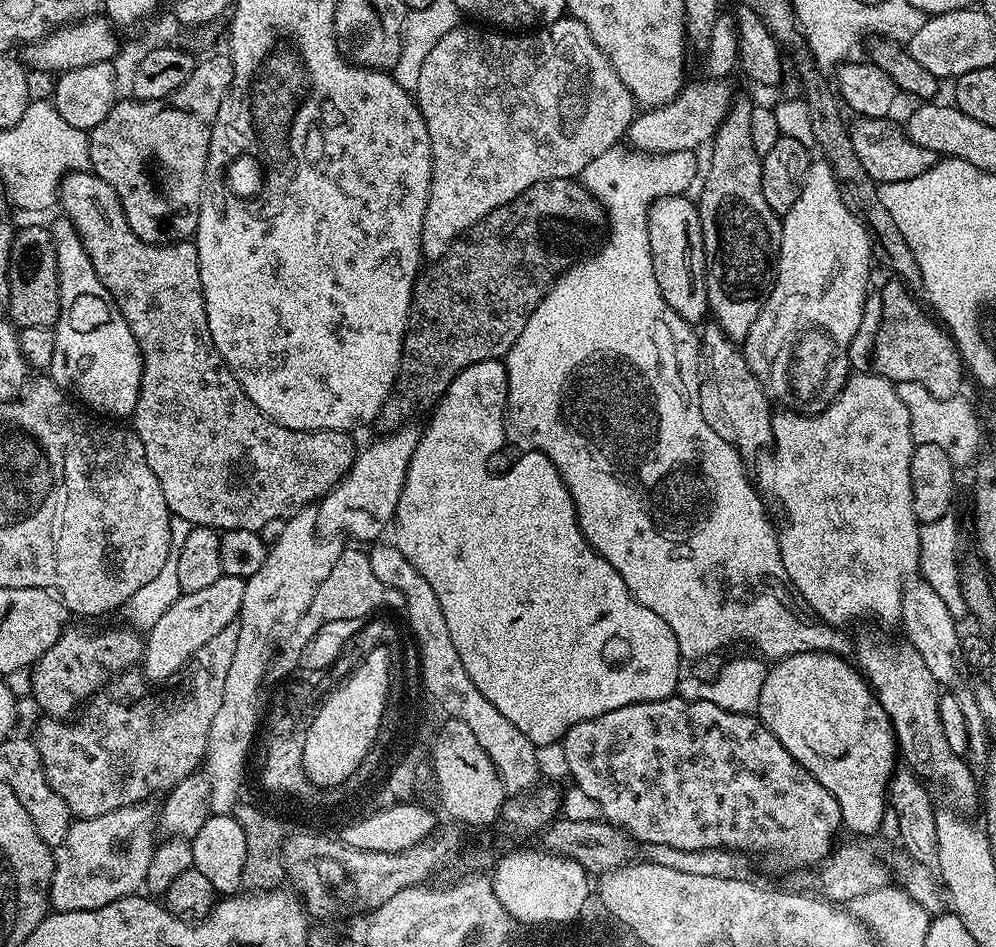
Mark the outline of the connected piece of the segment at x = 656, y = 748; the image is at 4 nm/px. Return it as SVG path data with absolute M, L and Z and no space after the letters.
M673 694L666 700L655 700L654 702L638 702L630 706L622 706L618 710L600 712L598 718L589 720L577 720L574 726L568 728L568 733L562 739L564 746L564 760L568 763L568 772L576 779L578 787L584 791L585 801L591 802L599 808L601 817L609 824L627 833L633 841L640 840L641 845L661 844L662 846L674 846L678 850L710 850L711 848L723 848L741 854L748 852L765 852L773 856L780 863L780 868L787 874L795 873L797 870L812 870L816 865L827 859L837 843L836 831L841 831L840 807L818 782L797 762L774 738L774 734L755 715L746 712L727 712L722 706L714 706L714 702L694 702L693 700L681 700L679 695Z

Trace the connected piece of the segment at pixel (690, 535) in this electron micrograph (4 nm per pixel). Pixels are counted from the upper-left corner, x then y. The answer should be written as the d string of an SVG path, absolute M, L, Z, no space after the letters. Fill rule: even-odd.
M617 146L606 150L606 154L598 154L598 158L594 158L594 162L590 162L590 166L584 168L582 185L604 210L608 241L601 246L600 252L594 253L589 260L584 260L573 268L571 265L567 271L556 277L556 283L540 299L526 326L522 326L518 342L514 342L508 355L503 357L504 369L508 375L506 420L532 443L529 445L535 451L546 454L550 462L554 462L558 474L568 488L568 493L572 496L576 507L576 521L580 523L586 542L599 556L606 558L606 562L610 562L614 570L618 570L622 582L626 582L633 598L642 602L646 610L654 610L654 614L658 614L658 618L662 618L662 622L666 622L666 626L674 630L674 638L678 638L678 650L685 661L719 653L719 648L724 648L735 640L745 640L746 643L753 644L761 657L772 662L785 660L788 656L803 652L826 652L833 647L832 636L824 632L828 631L825 625L817 622L813 613L806 610L799 595L794 594L788 583L788 575L782 566L782 554L778 550L777 529L774 524L772 528L771 522L768 521L768 512L760 501L761 493L757 485L753 481L752 485L744 473L744 460L740 457L743 455L735 443L718 438L718 434L714 434L714 430L706 426L706 418L702 418L701 341L697 333L696 336L692 333L695 332L693 325L670 310L666 298L662 298L662 290L658 290L658 278L654 278L654 262L650 258L648 211L654 201L663 196L679 196L689 191L687 188L696 176L696 155L695 151L691 151L667 152L657 156Z

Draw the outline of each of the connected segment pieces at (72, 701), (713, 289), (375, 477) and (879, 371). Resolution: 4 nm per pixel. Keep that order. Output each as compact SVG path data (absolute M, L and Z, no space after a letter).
M127 626L104 629L71 628L63 631L57 641L30 668L31 699L36 699L37 706L52 718L71 717L85 701L95 697L105 684L129 671L135 665L132 663L135 660L137 663L144 655L141 633Z
M733 99L722 126L718 126L710 141L712 157L708 160L708 177L704 180L704 189L698 199L704 239L704 281L708 287L710 314L729 340L737 342L743 342L748 337L750 326L754 326L762 310L764 298L772 286L784 233L781 217L776 216L770 206L766 206L766 197L762 194L762 157L754 150L754 142L750 138L750 114L753 107L753 101Z
M409 422L394 432L381 435L369 448L361 447L352 468L332 491L326 493L315 505L316 526L321 533L345 532L356 540L376 542L396 519L398 498L404 489L406 470L418 446L421 429Z
M873 267L868 297L864 299L862 326L858 326L850 342L849 365L856 372L871 372L872 375L886 378L895 385L902 382L918 382L918 386L926 386L926 390L930 390L934 398L961 395L960 383L966 380L966 369L956 348L956 341L952 339L947 327L941 326L931 315L928 317L920 309L919 302L911 300L908 295L910 292L903 280L897 280L887 268Z

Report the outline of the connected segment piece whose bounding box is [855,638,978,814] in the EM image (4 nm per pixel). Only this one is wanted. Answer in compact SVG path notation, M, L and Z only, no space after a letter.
M866 638L858 646L856 660L855 663L875 693L876 700L886 710L896 735L901 759L907 767L925 781L941 780L942 783L949 784L953 794L960 799L958 806L963 813L972 814L968 812L974 811L975 808L977 811L977 801L976 804L972 801L972 795L975 792L977 795L978 792L977 781L976 784L973 781L973 769L964 772L964 768L960 768L961 757L950 750L943 734L942 722L939 720L942 685L927 669L926 662L918 650L914 650L907 642L896 646L886 640Z

